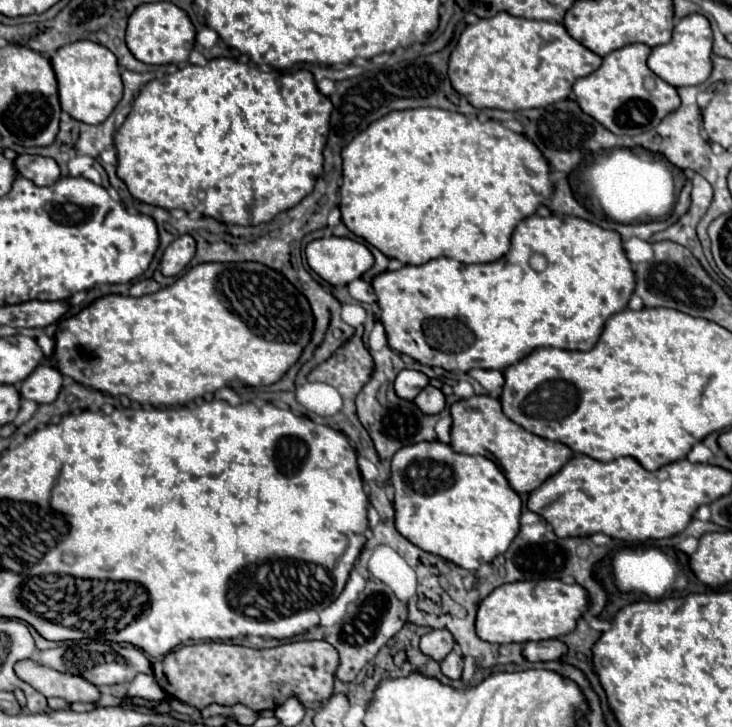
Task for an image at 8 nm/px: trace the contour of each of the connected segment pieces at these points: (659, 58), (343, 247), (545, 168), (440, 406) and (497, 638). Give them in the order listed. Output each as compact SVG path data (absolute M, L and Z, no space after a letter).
M702 14L684 16L676 24L672 40L668 44L652 48L652 54L648 58L648 66L662 80L666 80L668 84L672 84L676 88L702 84L712 72L712 28L710 28L708 18Z
M320 238L306 246L310 268L332 286L346 286L374 264L372 252L350 238Z
M412 108L412 110L400 110L386 114L384 118L372 122L364 132L360 132L344 150L344 174L342 174L342 200L340 200L340 212L342 222L348 226L350 232L364 238L372 246L376 246L380 252L384 252L388 258L396 258L404 264L420 266L434 258L448 256L454 260L460 260L464 264L488 264L498 258L502 258L510 250L512 232L516 224L536 212L536 208L550 200L554 192L554 184L550 180L550 166L542 152L522 134L516 134L508 128L504 128L500 122L480 122L476 116L464 116L458 112L442 110L442 108Z
M426 386L416 398L414 398L416 406L420 410L424 410L424 414L438 414L444 410L446 406L446 398L442 394L442 390L434 388L434 386Z
M528 580L512 582L496 588L480 604L476 618L476 632L486 642L530 642L560 638L574 632L578 620L590 606L590 594L580 584L566 584L562 580Z

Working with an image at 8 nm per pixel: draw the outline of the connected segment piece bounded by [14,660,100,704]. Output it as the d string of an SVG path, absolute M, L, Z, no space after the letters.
M20 660L14 664L14 672L20 680L34 686L44 696L58 696L66 702L94 702L100 696L100 690L84 678L62 674L48 666L42 666L34 660Z

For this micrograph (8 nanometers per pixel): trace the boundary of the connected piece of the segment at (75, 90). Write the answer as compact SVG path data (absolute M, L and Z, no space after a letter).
M78 40L62 46L52 58L52 68L58 78L62 110L84 124L104 122L116 108L116 104L122 100L122 80L118 60L108 48L92 40Z

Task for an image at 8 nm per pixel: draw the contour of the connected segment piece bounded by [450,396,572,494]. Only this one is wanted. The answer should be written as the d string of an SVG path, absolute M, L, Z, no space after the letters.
M490 396L458 400L450 406L450 412L454 418L450 446L460 454L492 454L498 458L510 486L518 494L530 494L572 458L572 450L566 444L540 438L506 418L500 402Z

